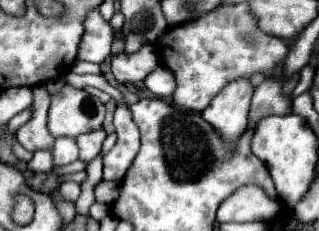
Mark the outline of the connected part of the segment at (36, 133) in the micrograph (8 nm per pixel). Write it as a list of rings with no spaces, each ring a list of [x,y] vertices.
[[[45,85],[31,87],[33,91],[33,105],[31,105],[31,119],[19,127],[17,141],[31,153],[39,149],[53,149],[53,137],[47,131],[47,105],[49,105],[49,93]]]

